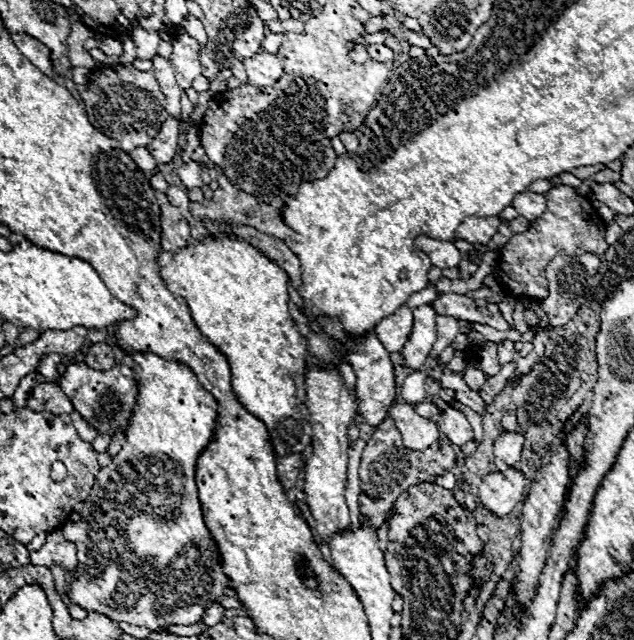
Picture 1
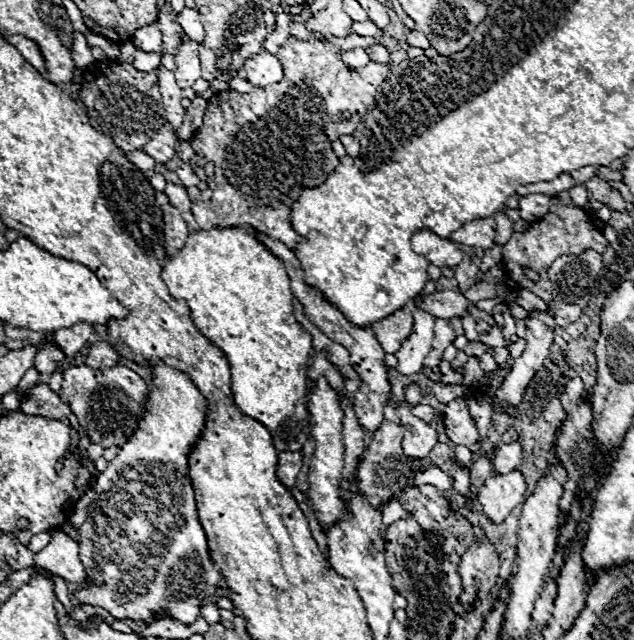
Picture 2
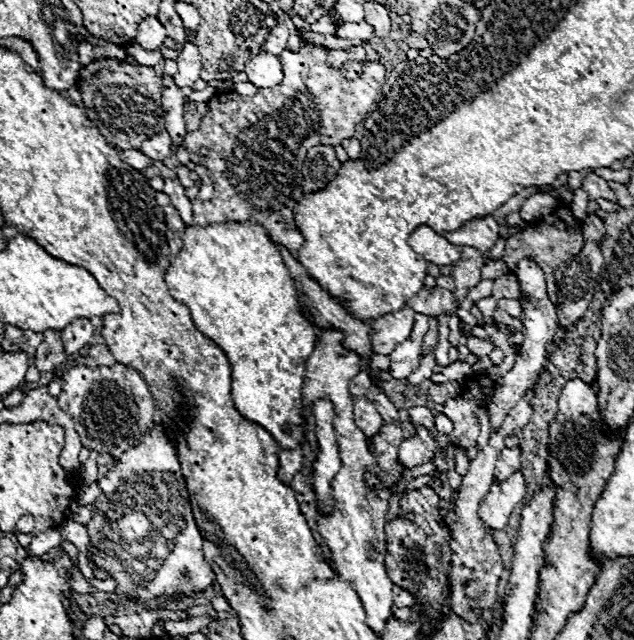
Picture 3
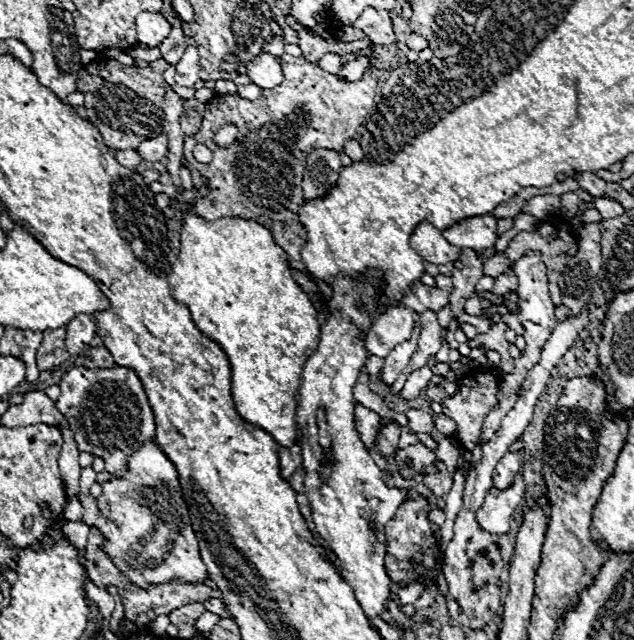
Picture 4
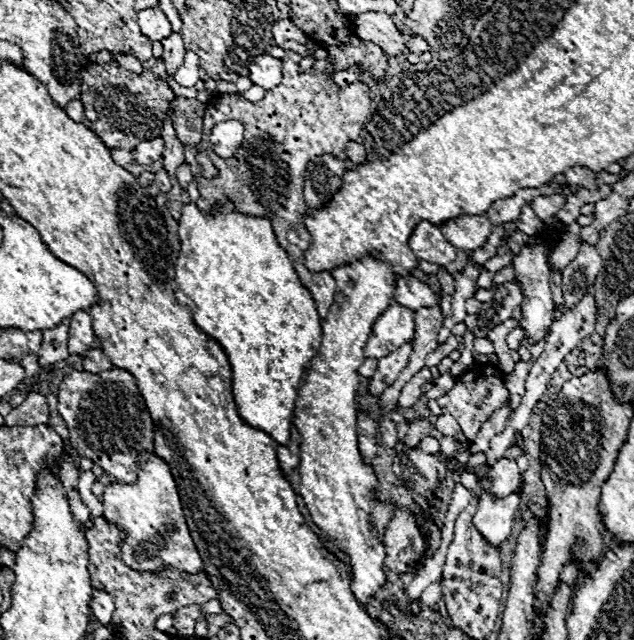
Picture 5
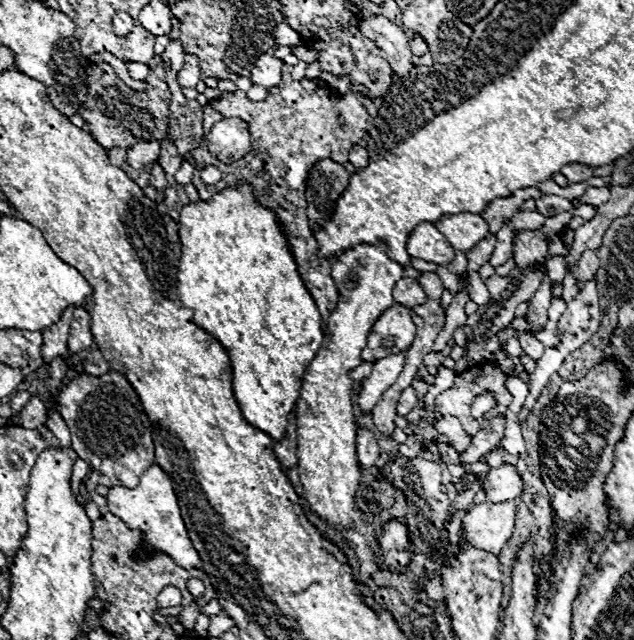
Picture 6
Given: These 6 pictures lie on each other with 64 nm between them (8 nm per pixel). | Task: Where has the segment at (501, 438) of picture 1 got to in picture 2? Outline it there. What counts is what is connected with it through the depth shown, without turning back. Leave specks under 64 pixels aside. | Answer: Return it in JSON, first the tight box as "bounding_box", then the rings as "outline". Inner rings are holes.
{"bounding_box":[494,440,522,474],"outline":[[[512,440],[510,444],[500,442],[496,446],[496,454],[494,454],[494,470],[498,474],[506,474],[512,472],[520,466],[522,462],[522,446],[520,440]]]}

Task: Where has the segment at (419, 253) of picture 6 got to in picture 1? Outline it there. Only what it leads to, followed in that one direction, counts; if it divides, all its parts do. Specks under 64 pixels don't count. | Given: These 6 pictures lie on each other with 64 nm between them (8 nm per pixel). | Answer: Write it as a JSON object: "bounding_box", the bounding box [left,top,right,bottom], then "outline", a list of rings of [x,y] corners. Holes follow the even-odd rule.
{"bounding_box":[416,236,462,268],"outline":[[[418,236],[416,246],[420,250],[424,250],[430,256],[432,264],[438,266],[438,268],[456,268],[462,260],[454,242],[436,240],[436,238],[430,238],[430,236]]]}

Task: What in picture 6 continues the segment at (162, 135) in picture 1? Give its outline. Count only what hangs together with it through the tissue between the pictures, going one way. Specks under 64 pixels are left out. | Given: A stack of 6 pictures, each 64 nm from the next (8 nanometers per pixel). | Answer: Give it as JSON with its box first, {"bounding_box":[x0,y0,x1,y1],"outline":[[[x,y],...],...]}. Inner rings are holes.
{"bounding_box":[128,142,160,168],"outline":[[[138,142],[136,146],[128,148],[128,164],[132,168],[144,168],[160,158],[160,142]]]}

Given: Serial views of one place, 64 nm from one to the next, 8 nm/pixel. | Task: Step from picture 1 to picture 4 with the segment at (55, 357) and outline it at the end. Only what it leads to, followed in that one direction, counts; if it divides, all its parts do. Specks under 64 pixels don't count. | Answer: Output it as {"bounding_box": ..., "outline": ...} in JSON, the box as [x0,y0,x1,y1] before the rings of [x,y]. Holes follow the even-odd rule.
{"bounding_box":[36,328,68,370],"outline":[[[66,328],[44,332],[44,342],[36,354],[38,370],[52,370],[54,366],[62,364],[68,358],[64,338],[66,338]]]}

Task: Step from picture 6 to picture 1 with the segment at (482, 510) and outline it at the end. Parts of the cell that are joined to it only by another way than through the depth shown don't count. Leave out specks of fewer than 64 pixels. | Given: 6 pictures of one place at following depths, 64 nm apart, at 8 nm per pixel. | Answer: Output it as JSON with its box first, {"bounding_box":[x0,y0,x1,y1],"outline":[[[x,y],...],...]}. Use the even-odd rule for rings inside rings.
{"bounding_box":[478,468,526,516],"outline":[[[508,468],[506,472],[490,472],[482,478],[478,498],[482,506],[496,516],[506,516],[526,496],[526,478],[520,470]]]}

